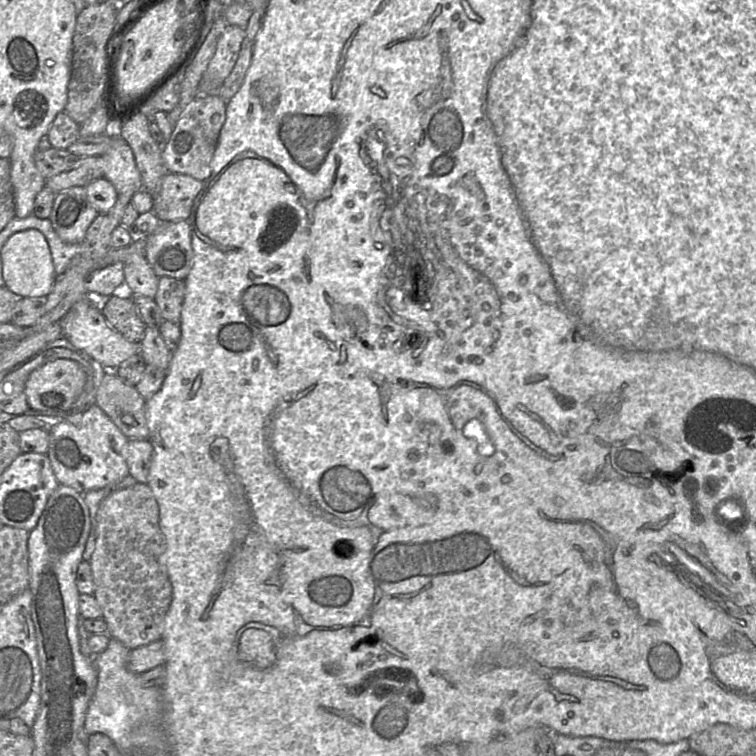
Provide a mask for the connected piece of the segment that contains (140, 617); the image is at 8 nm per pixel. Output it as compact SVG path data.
M146 483L115 490L99 505L97 512L97 538L90 559L96 598L105 620L110 638L115 638L128 649L162 639L165 616L172 600L172 585L164 567L163 554L166 540L160 528L159 506Z

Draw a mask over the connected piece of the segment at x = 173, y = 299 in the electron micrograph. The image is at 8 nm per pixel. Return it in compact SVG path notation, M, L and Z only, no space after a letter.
M159 277L158 290L154 300L164 320L180 325L185 290L185 280Z

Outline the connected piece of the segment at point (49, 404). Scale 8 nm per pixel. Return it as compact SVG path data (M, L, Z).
M56 359L30 373L25 383L25 395L30 410L40 411L46 415L63 414L73 407L85 384L86 373L81 364L70 359Z

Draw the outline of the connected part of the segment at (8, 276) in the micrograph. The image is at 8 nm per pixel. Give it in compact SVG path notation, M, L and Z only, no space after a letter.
M29 229L13 234L1 251L5 287L20 297L46 298L57 278L52 255L44 235Z

